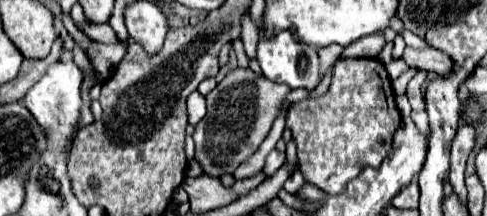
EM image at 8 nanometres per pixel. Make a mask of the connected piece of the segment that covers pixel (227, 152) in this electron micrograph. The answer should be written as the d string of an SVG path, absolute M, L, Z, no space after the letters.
M234 69L224 77L222 83L206 97L208 113L196 125L196 161L210 177L222 177L224 173L234 173L234 169L256 153L260 143L266 139L284 97L290 93L286 85L266 81L266 77L256 77L250 69Z

